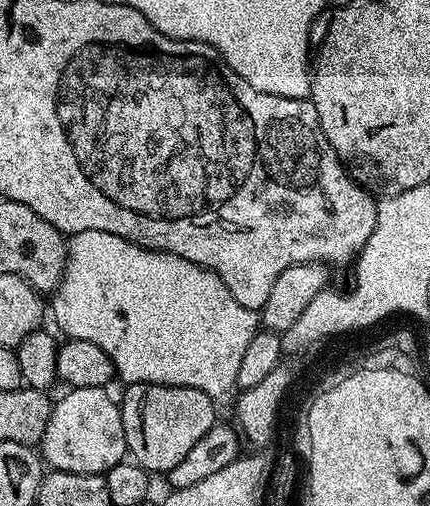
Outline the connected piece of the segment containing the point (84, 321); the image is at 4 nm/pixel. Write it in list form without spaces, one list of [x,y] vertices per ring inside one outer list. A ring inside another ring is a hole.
[[[78,231],[68,240],[65,274],[62,275],[57,290],[51,295],[51,319],[52,315],[54,321],[57,322],[56,330],[58,332],[61,330],[65,337],[79,341],[91,341],[91,345],[99,345],[99,349],[103,349],[103,353],[111,357],[116,378],[122,379],[122,384],[166,383],[180,387],[194,387],[214,397],[220,397],[224,391],[234,390],[239,365],[243,362],[243,352],[247,350],[251,337],[259,330],[258,312],[239,305],[239,301],[231,297],[227,285],[223,285],[221,278],[213,271],[195,265],[178,255],[170,255],[168,251],[150,251],[149,248],[140,247],[137,243],[129,243],[115,233],[103,233],[102,231]]]

